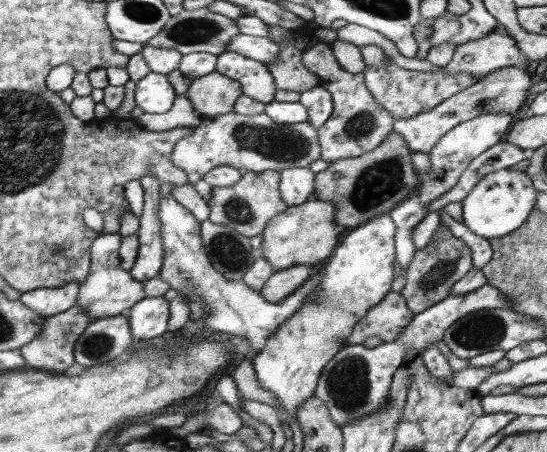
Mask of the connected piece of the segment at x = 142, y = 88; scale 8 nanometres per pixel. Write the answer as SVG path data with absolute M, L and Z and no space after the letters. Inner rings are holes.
M150 71L136 83L135 102L145 113L165 113L176 99L176 92L167 75Z

